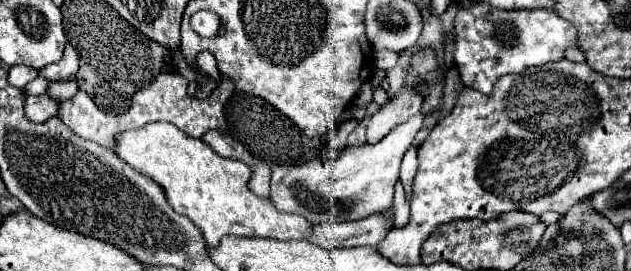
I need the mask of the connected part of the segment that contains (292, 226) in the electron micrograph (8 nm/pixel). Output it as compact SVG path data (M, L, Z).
M152 122L140 130L128 130L116 138L116 156L158 182L170 206L186 214L204 234L208 246L218 246L224 236L308 240L312 224L296 214L276 210L270 198L260 198L248 188L250 166L240 160L218 156L208 144L176 130L170 122Z

